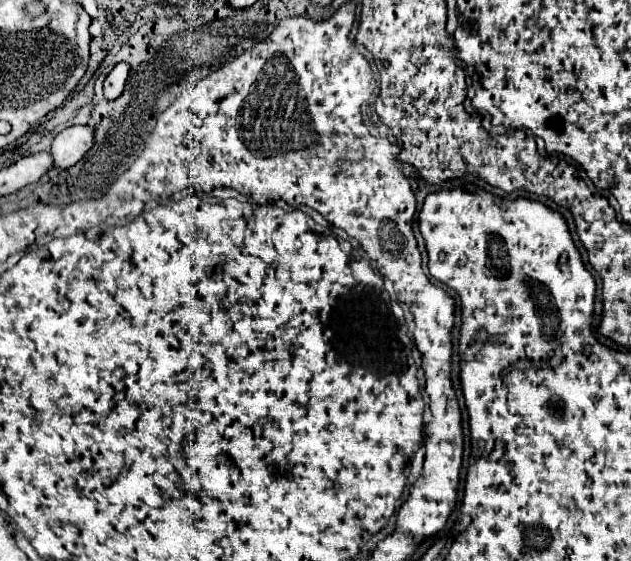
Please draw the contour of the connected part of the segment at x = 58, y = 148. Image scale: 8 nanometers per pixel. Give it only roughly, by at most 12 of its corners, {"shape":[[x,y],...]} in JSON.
{"shape":[[89,125],[61,131],[51,155],[55,167],[75,165],[93,145]]}

